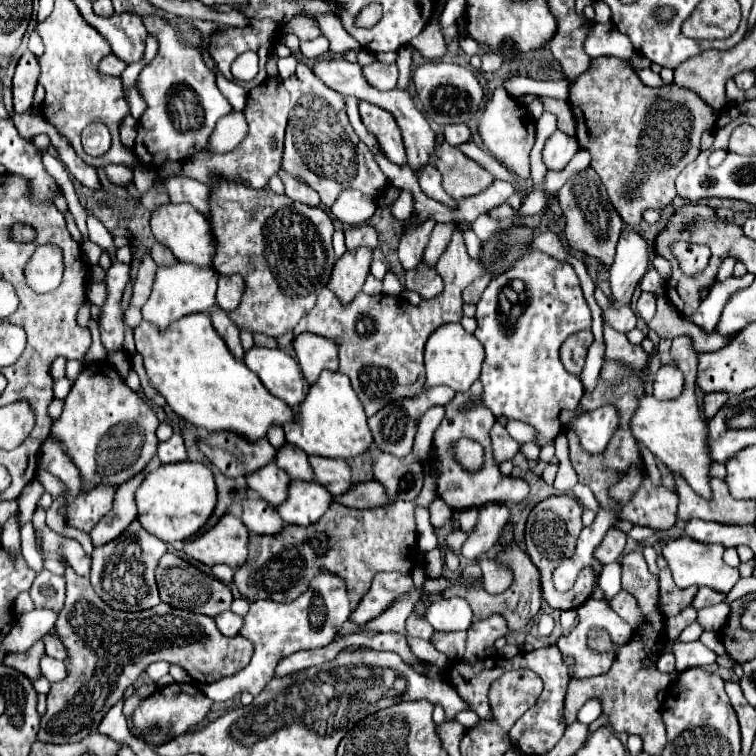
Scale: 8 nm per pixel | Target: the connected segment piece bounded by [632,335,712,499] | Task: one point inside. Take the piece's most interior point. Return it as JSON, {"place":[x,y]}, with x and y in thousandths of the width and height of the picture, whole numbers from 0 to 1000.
{"place":[890,569]}

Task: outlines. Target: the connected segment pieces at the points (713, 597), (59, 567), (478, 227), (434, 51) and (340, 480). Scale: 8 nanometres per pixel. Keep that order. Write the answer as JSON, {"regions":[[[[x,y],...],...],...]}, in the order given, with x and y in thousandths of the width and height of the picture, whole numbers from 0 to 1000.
{"regions":[[[[929,776],[929,779],[923,779],[923,784],[921,784],[918,795],[915,795],[915,803],[918,803],[921,808],[926,808],[926,806],[931,806],[931,803],[937,803],[937,800],[955,798],[958,790],[960,790],[960,787],[947,784],[947,782],[939,779],[939,776]]],[[[63,731],[58,741],[58,751],[75,761],[85,761],[86,750],[81,742],[69,731]]],[[[635,284],[635,287],[624,295],[624,303],[627,303],[627,308],[632,311],[635,319],[643,319],[648,311],[659,308],[661,300],[664,300],[664,298],[661,298],[656,290],[646,287],[646,284]]],[[[574,22],[563,36],[561,41],[548,49],[548,54],[542,54],[542,60],[561,75],[561,78],[585,78],[587,70],[590,70],[590,54],[587,54],[587,46],[582,41],[582,22]]],[[[407,604],[410,615],[418,626],[418,636],[429,642],[442,657],[458,652],[466,639],[466,626],[458,610],[452,607],[429,607],[429,604]]]]}

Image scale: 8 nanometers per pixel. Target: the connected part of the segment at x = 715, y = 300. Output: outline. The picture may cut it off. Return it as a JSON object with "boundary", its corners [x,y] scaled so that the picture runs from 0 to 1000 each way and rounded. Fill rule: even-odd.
{"boundary":[[[987,361],[981,366],[971,366],[966,364],[960,372],[947,372],[947,377],[942,380],[937,396],[926,403],[926,409],[921,411],[918,419],[905,419],[910,425],[929,433],[929,438],[937,438],[942,440],[942,435],[947,433],[950,427],[950,419],[966,393],[966,388],[976,385],[976,382],[984,382],[984,380],[992,380],[997,372],[997,364],[995,361]]]}

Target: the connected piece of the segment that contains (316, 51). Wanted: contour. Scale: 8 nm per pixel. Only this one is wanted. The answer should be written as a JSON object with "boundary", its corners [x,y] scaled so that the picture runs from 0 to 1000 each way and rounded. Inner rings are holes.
{"boundary":[[[421,49],[421,52],[413,52],[413,54],[405,54],[405,57],[397,57],[397,67],[402,75],[410,75],[410,78],[418,78],[423,73],[431,73],[437,65],[434,65],[434,52],[431,49]]]}

